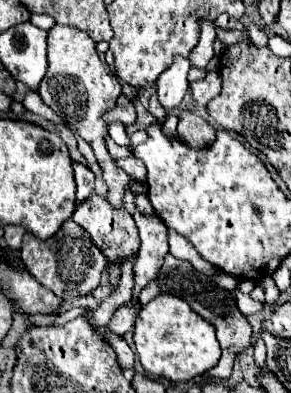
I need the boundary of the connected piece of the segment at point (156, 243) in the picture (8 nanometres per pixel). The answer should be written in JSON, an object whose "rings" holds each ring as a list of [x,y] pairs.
{"rings":[[[135,212],[135,222],[139,228],[139,238],[141,238],[141,248],[139,248],[139,258],[135,264],[135,290],[133,290],[133,300],[139,296],[141,288],[157,278],[157,272],[163,264],[165,254],[169,252],[169,242],[167,242],[167,228],[159,218],[145,218]]]}

